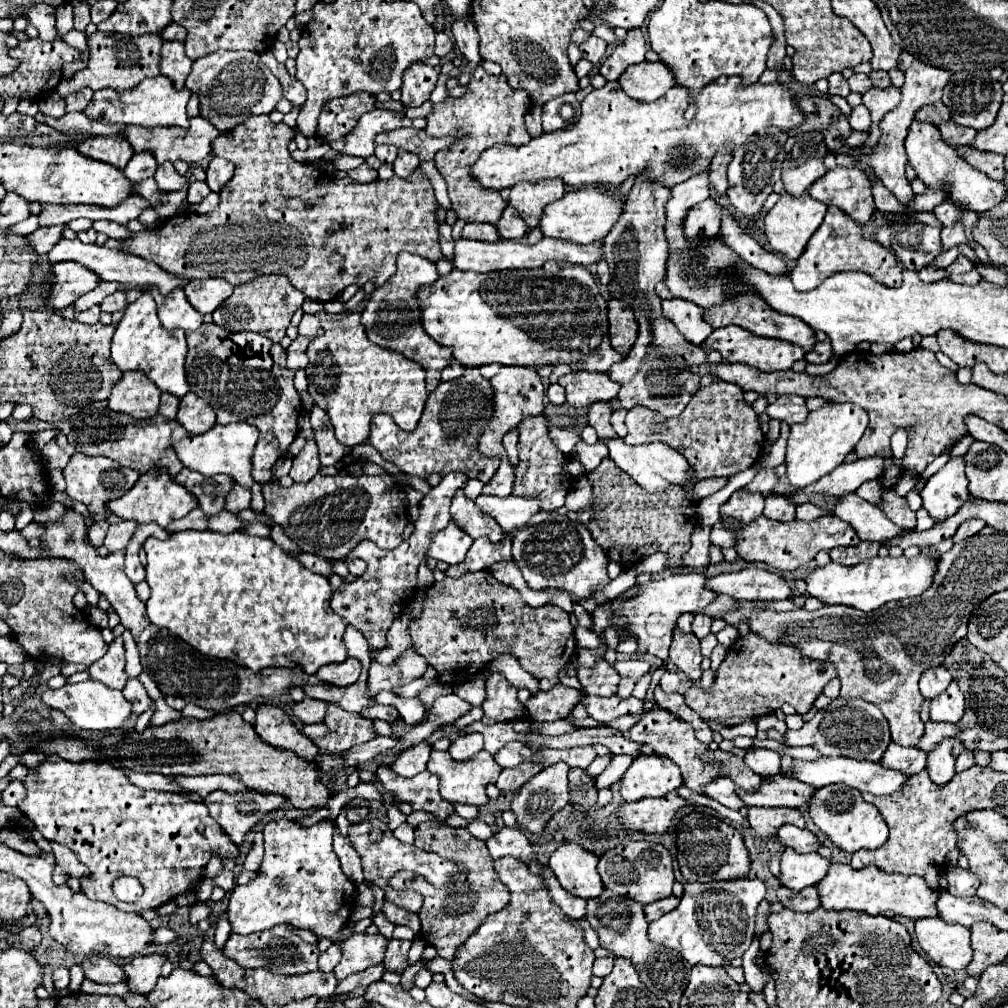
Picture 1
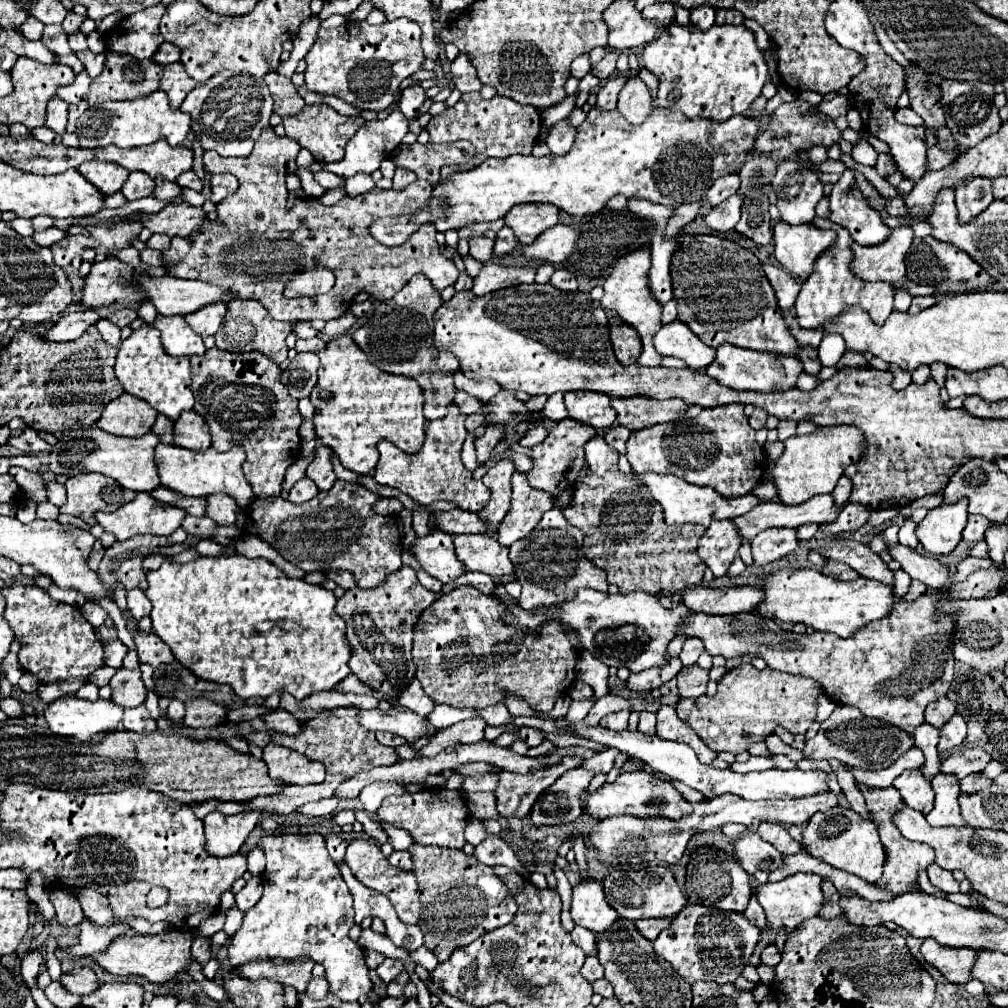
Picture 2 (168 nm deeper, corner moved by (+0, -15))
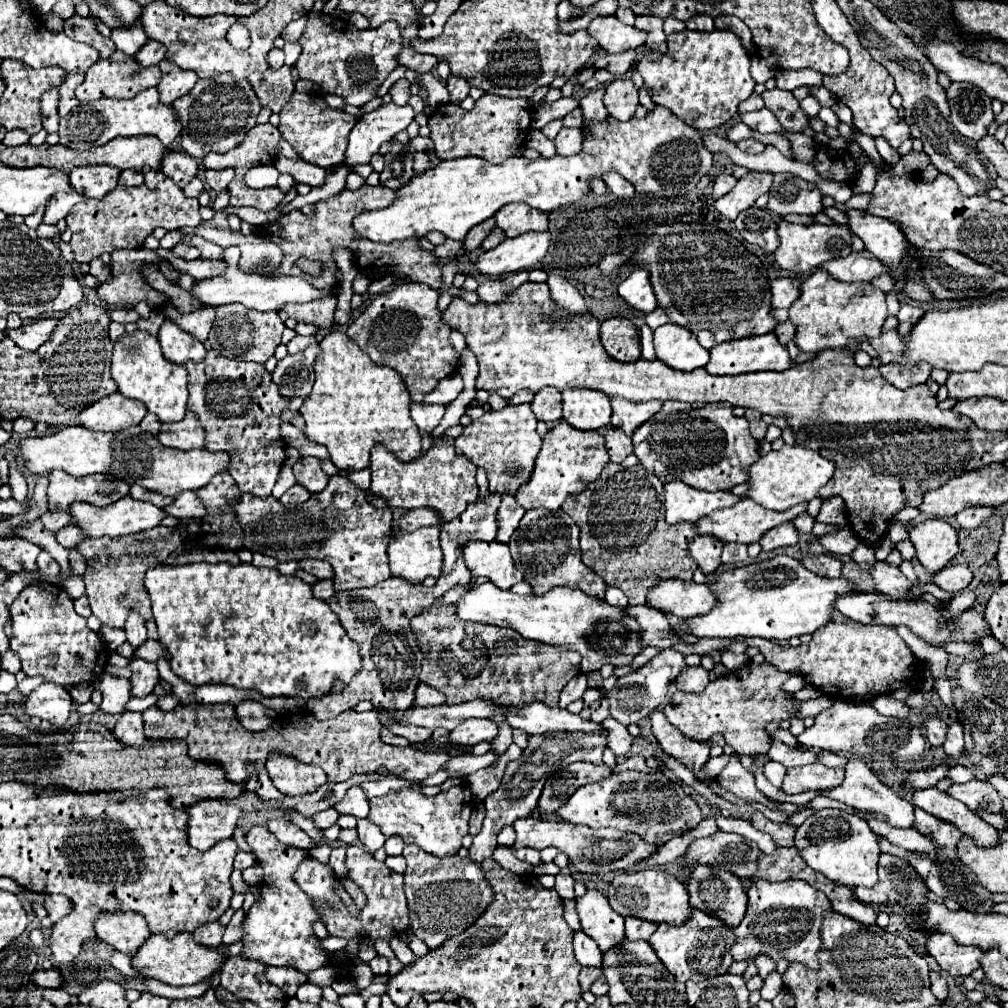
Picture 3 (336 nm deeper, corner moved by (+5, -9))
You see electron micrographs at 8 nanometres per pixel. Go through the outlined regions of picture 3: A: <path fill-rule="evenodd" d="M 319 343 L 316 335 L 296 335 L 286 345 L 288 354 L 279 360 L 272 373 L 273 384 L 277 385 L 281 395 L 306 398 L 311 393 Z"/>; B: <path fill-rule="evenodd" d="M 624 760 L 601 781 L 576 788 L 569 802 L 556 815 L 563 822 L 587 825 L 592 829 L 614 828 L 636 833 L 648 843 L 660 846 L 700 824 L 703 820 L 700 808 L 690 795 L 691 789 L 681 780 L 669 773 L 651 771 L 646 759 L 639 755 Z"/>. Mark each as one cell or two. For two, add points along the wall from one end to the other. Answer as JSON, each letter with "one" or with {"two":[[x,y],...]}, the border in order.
{"A":{"two":[[317,345],[306,346],[298,352],[288,354]]},"B":"one"}

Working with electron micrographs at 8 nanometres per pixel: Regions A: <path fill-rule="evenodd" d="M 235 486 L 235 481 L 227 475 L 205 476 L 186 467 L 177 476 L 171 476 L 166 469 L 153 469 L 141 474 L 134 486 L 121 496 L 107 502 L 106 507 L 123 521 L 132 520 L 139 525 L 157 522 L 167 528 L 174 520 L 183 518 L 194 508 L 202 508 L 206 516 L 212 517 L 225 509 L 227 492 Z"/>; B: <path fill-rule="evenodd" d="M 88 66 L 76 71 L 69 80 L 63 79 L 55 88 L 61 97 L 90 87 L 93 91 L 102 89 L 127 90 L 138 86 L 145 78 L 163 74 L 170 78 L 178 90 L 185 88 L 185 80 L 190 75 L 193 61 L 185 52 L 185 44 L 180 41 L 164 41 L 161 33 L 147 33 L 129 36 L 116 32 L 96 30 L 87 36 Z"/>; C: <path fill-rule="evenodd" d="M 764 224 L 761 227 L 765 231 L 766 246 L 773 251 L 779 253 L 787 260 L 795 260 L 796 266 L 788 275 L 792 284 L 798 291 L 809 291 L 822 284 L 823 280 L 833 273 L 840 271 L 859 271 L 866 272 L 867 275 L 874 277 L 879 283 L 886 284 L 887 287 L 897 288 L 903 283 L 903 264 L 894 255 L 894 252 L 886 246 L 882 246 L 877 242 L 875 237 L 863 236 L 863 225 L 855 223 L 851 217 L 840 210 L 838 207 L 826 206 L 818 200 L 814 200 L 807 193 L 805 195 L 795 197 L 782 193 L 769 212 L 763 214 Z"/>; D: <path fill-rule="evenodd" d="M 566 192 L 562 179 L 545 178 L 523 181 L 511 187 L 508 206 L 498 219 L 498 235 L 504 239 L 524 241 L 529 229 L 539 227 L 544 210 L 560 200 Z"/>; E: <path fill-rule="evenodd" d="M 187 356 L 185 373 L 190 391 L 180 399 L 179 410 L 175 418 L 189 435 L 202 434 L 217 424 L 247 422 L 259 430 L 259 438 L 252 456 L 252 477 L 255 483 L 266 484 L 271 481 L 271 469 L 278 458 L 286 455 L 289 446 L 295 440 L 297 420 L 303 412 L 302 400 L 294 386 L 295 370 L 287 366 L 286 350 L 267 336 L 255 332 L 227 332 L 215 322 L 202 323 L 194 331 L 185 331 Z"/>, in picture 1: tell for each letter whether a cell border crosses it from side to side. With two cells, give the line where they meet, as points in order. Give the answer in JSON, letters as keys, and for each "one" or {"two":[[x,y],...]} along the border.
{"A":{"two":[[173,476],[197,500],[199,506]]},"B":{"two":[[164,41],[160,49],[159,71],[161,73]]},"C":{"two":[[828,206],[822,222],[809,238],[804,251],[796,260]]},"D":{"two":[[508,205],[514,208],[529,228]]},"E":{"two":[[190,391],[199,395],[214,410],[217,422]]}}

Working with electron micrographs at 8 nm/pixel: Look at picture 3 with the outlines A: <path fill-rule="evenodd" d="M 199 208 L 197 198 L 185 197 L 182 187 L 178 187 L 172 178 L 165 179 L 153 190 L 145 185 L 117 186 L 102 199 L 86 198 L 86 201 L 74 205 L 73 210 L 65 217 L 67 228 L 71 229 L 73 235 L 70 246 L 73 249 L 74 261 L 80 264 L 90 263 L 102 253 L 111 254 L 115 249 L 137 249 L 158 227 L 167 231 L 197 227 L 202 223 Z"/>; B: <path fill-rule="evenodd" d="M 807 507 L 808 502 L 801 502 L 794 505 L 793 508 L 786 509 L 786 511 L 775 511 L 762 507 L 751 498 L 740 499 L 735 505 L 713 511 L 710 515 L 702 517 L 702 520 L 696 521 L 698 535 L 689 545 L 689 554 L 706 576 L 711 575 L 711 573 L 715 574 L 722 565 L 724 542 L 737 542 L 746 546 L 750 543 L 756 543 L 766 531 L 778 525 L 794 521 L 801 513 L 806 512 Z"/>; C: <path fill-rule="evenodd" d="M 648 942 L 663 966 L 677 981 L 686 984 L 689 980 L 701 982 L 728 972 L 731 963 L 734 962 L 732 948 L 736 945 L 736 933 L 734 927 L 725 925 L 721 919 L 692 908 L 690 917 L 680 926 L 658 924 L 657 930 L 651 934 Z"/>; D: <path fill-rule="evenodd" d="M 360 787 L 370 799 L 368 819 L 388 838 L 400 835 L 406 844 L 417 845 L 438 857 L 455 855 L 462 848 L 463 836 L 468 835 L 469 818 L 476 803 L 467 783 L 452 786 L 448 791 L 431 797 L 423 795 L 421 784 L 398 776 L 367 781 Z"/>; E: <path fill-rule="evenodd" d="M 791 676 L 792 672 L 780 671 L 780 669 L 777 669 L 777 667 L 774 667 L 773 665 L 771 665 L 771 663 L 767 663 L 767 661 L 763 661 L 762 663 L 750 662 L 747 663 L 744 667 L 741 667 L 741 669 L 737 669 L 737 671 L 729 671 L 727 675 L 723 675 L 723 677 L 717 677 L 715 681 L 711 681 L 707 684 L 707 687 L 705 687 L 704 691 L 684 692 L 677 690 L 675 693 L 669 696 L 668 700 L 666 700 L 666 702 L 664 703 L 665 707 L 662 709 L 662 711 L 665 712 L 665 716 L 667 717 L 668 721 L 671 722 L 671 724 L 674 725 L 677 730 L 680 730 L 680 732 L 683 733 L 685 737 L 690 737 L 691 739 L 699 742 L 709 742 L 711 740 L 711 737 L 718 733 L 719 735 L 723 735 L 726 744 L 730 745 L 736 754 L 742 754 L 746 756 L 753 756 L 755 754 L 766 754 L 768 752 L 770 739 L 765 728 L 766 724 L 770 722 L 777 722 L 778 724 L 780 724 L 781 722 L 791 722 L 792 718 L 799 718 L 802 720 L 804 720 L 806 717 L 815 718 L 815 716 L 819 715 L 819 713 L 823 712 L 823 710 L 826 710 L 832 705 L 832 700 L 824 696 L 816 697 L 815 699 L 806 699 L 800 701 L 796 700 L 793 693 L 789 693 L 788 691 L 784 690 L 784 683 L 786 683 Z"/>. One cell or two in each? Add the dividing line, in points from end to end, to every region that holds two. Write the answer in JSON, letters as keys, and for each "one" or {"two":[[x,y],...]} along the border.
{"A":"one","B":{"two":[[698,534],[711,533],[723,542]]},"C":"one","D":{"two":[[416,784],[409,788],[374,796],[370,800]]},"E":"one"}

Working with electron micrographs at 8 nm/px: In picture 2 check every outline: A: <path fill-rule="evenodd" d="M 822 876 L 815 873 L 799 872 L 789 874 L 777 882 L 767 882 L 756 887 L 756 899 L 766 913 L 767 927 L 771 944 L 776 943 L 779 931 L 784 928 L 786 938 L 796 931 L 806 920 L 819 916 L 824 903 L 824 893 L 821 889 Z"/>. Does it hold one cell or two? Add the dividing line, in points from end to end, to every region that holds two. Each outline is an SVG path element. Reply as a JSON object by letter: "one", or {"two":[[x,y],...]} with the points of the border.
{"A":"one"}

